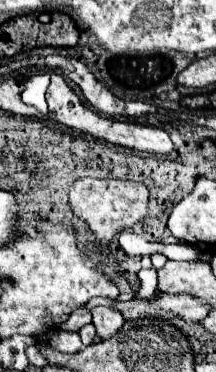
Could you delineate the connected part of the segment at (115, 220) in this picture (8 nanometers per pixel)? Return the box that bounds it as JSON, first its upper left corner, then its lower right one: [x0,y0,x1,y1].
[70,179,148,239]

